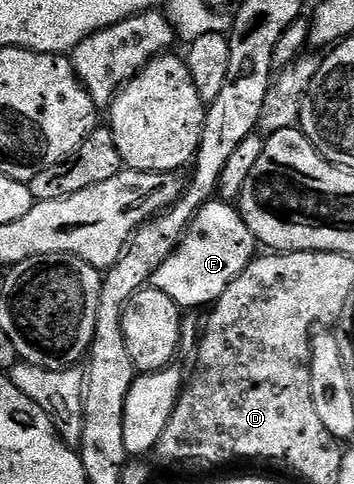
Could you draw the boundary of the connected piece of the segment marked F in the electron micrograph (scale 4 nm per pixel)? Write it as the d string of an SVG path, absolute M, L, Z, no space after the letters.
M213 199L196 213L172 254L152 273L151 288L170 295L181 310L211 307L226 291L226 287L242 275L242 271L257 256L258 242L242 219L235 204Z

